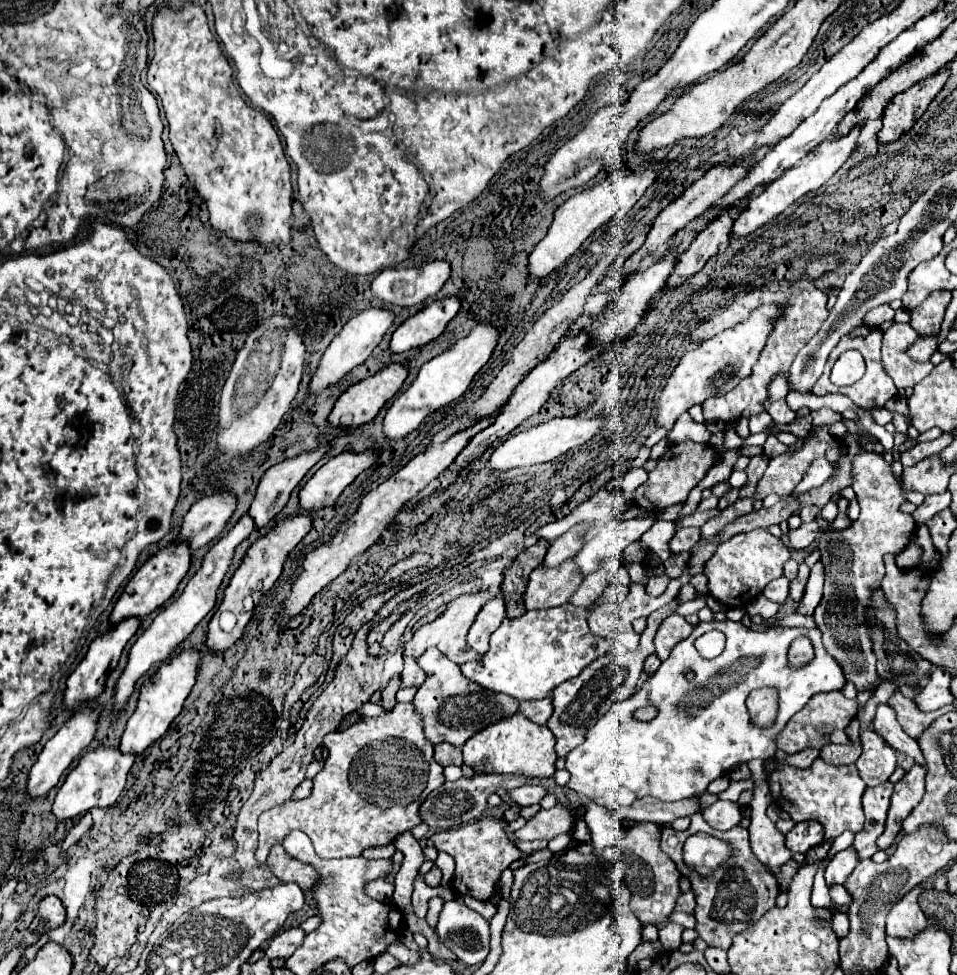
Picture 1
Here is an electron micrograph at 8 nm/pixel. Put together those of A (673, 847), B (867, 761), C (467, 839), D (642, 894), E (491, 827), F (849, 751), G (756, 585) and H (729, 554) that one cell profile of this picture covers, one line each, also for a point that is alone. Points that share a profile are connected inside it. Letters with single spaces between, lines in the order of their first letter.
A
B
C E
D
F
G H

